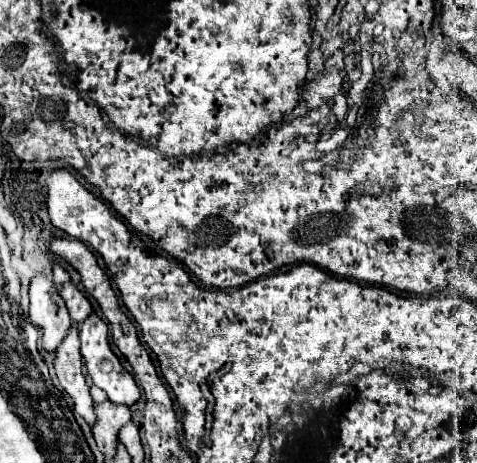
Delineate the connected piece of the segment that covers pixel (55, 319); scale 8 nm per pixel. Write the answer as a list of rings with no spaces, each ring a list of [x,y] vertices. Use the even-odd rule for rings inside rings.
[[[35,275],[31,279],[29,299],[29,319],[43,331],[43,347],[55,353],[71,329],[69,311],[57,289],[53,289],[53,281],[45,275]]]

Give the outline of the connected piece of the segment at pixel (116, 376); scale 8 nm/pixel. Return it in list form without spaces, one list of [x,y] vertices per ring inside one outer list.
[[[95,313],[89,315],[89,319],[85,319],[79,327],[79,339],[81,339],[81,355],[85,359],[85,367],[87,367],[87,373],[91,375],[93,383],[103,389],[109,397],[111,403],[115,405],[127,405],[131,407],[133,403],[139,401],[141,393],[139,393],[139,387],[135,383],[135,379],[123,369],[121,361],[117,359],[117,355],[111,351],[109,347],[109,335],[107,335],[107,325],[101,317],[97,317]]]

